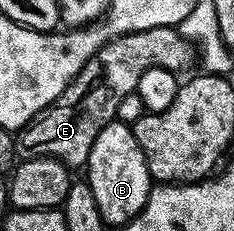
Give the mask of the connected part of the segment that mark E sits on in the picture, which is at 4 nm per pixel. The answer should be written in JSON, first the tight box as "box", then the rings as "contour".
{"box":[16,27,194,170],"contour":[[[175,27],[151,28],[141,32],[131,32],[112,40],[106,46],[99,48],[88,59],[84,69],[73,78],[68,89],[49,108],[44,109],[27,128],[19,129],[16,136],[17,153],[26,160],[39,156],[49,156],[62,161],[72,170],[76,170],[79,164],[80,167],[87,165],[90,146],[94,142],[94,138],[98,138],[101,130],[116,120],[116,111],[119,104],[122,103],[122,98],[126,98],[126,94],[135,92],[138,78],[142,78],[142,74],[146,74],[146,70],[151,68],[165,68],[177,74],[183,73],[183,68],[188,68],[192,64],[192,52],[194,56],[193,45],[189,44]]]}

